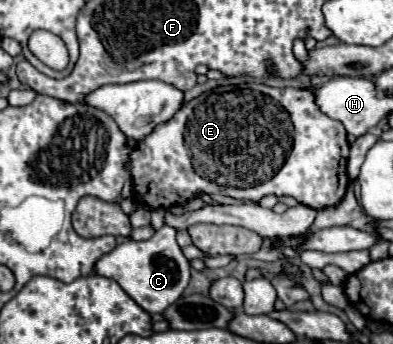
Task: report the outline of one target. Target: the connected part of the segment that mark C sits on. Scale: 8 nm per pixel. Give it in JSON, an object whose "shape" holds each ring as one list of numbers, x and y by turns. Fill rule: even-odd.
{"shape":[[164,224,150,240,124,242,96,262,96,272,116,280,120,288,148,314,162,314,166,306,174,304,182,296,190,280,190,264,176,244,176,232,176,228]]}

